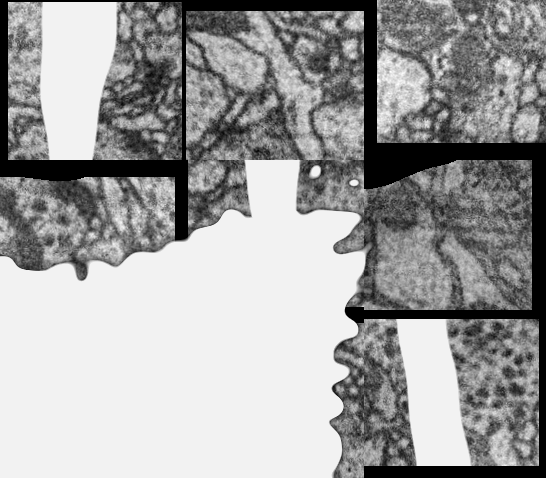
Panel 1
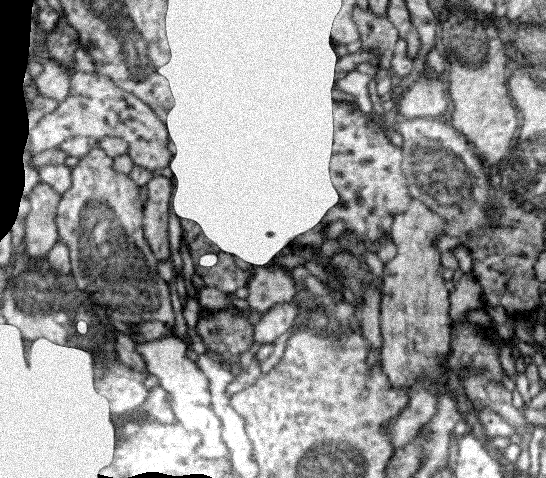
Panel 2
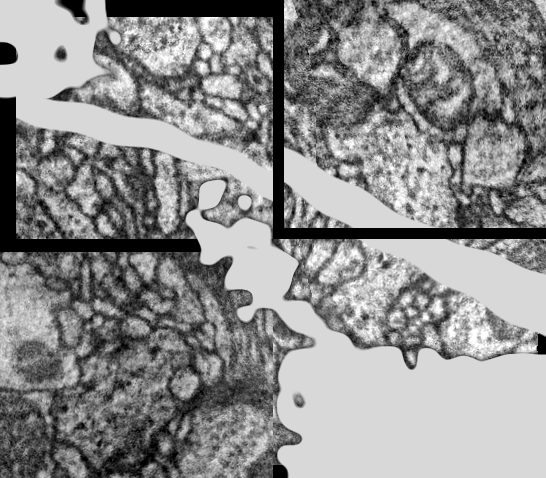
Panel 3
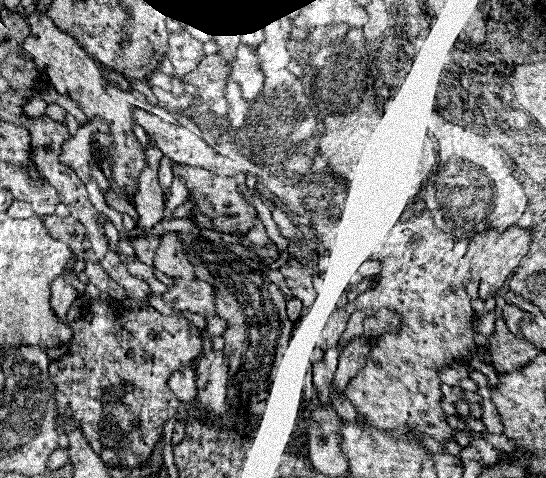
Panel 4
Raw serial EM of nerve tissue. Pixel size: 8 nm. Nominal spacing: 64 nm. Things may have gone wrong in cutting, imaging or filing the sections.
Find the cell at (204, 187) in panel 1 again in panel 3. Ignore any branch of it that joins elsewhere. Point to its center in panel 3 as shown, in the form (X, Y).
(185, 383)

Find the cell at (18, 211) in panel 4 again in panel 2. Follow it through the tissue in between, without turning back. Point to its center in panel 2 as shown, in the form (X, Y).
(124, 165)

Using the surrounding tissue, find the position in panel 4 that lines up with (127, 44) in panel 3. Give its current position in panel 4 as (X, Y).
(87, 30)

